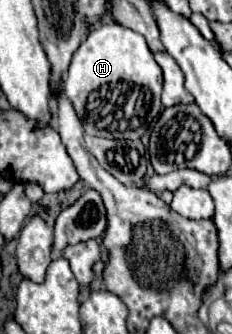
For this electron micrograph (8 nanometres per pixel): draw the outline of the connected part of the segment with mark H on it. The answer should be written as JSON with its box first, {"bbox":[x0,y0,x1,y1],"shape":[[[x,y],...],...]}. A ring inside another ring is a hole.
{"bbox":[65,22,163,140],"shape":[[[115,22],[97,26],[71,58],[65,96],[75,106],[87,134],[101,138],[139,140],[163,112],[163,74],[145,38]]]}

